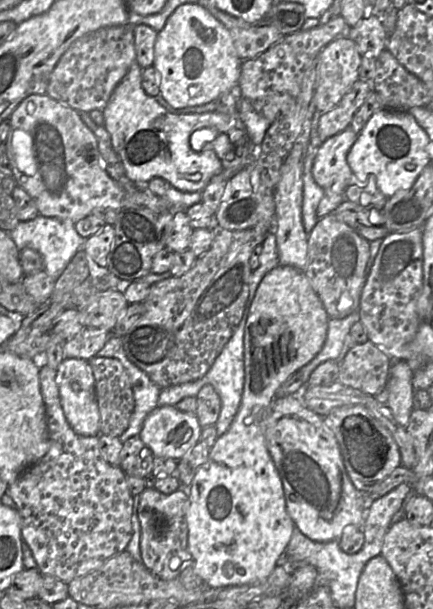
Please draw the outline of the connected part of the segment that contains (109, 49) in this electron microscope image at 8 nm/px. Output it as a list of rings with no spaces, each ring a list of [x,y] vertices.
[[[128,25],[99,28],[69,46],[51,72],[46,94],[76,111],[103,110],[133,63],[136,63],[134,28]]]

